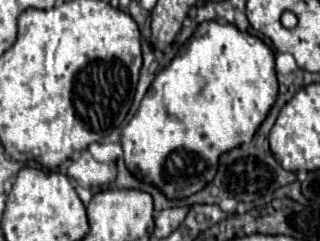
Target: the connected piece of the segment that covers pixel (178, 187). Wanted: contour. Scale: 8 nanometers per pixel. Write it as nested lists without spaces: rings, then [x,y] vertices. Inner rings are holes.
[[[201,23],[185,49],[155,77],[139,105],[139,111],[123,129],[121,145],[127,169],[133,173],[147,173],[149,179],[171,199],[183,199],[201,191],[215,177],[219,155],[253,139],[257,127],[275,103],[277,91],[275,55],[259,37],[237,31],[237,27],[229,27],[229,23]]]

